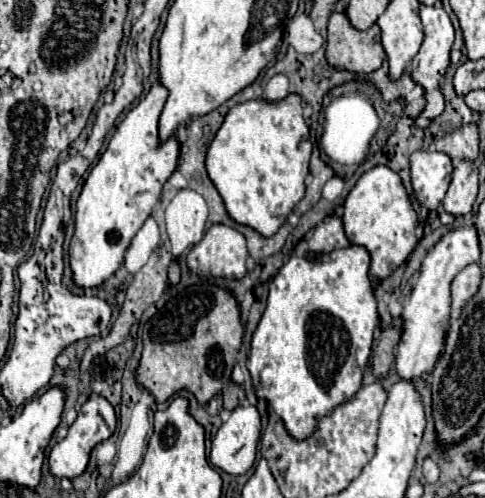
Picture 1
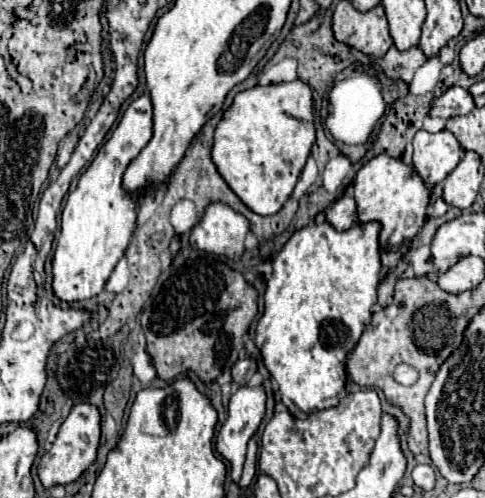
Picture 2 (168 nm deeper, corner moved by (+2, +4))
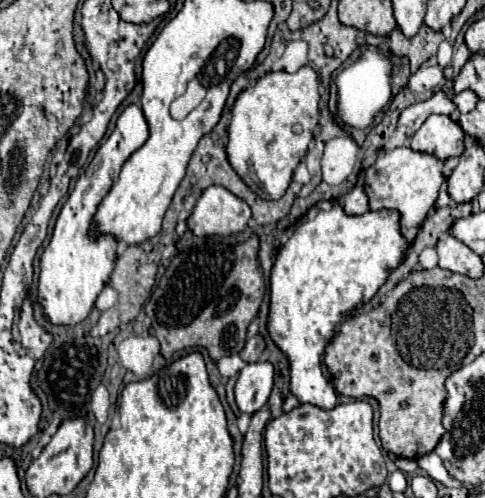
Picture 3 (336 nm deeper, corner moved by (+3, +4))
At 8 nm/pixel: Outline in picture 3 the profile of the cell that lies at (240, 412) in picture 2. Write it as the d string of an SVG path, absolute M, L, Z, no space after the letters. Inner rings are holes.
M252 362L240 370L234 386L240 412L254 414L266 402L274 386L274 366L270 362Z

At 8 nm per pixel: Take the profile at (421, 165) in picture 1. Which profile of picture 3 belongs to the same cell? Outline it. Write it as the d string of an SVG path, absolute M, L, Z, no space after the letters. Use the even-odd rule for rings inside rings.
M430 116L412 136L410 148L434 154L442 160L460 156L464 152L464 130L450 116Z

